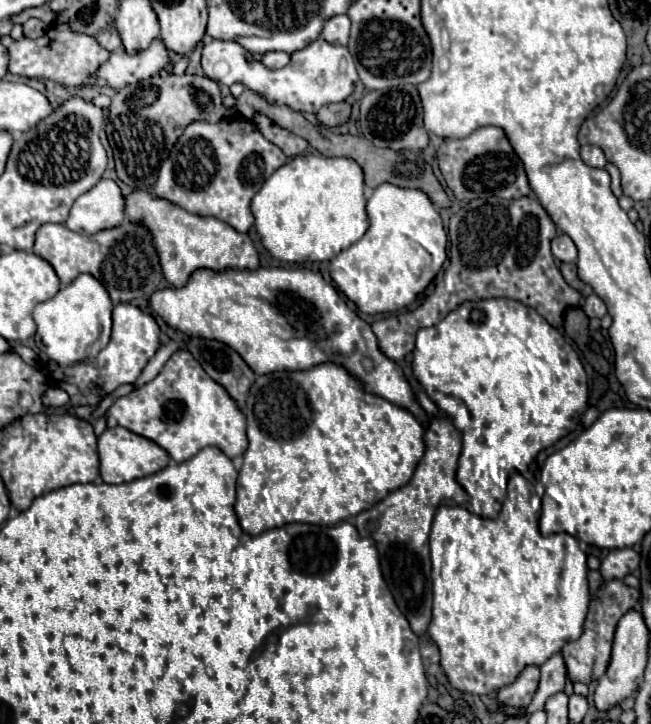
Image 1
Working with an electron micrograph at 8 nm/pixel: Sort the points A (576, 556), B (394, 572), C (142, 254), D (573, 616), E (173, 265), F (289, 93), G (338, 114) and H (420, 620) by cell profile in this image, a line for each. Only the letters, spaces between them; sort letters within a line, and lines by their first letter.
A D
B H
C
E
F
G

